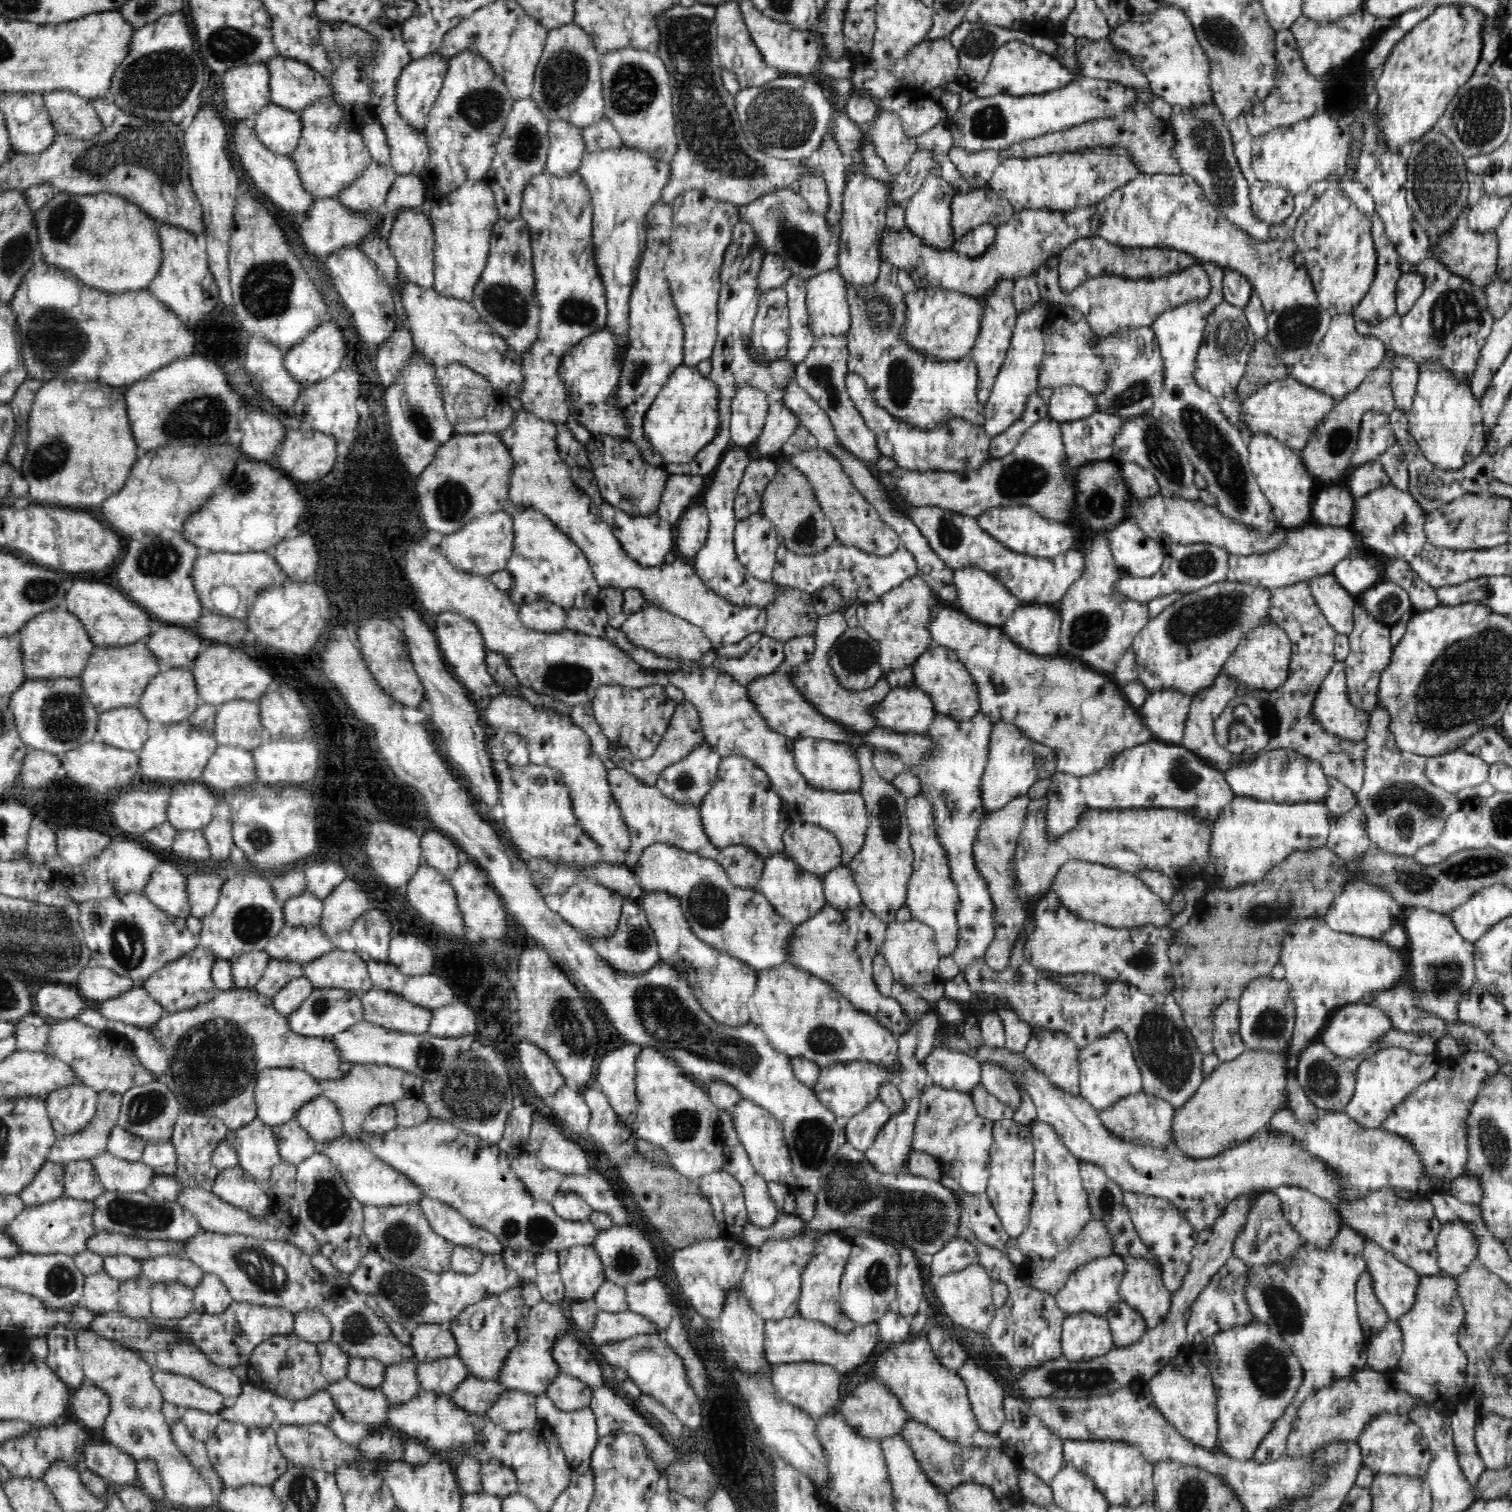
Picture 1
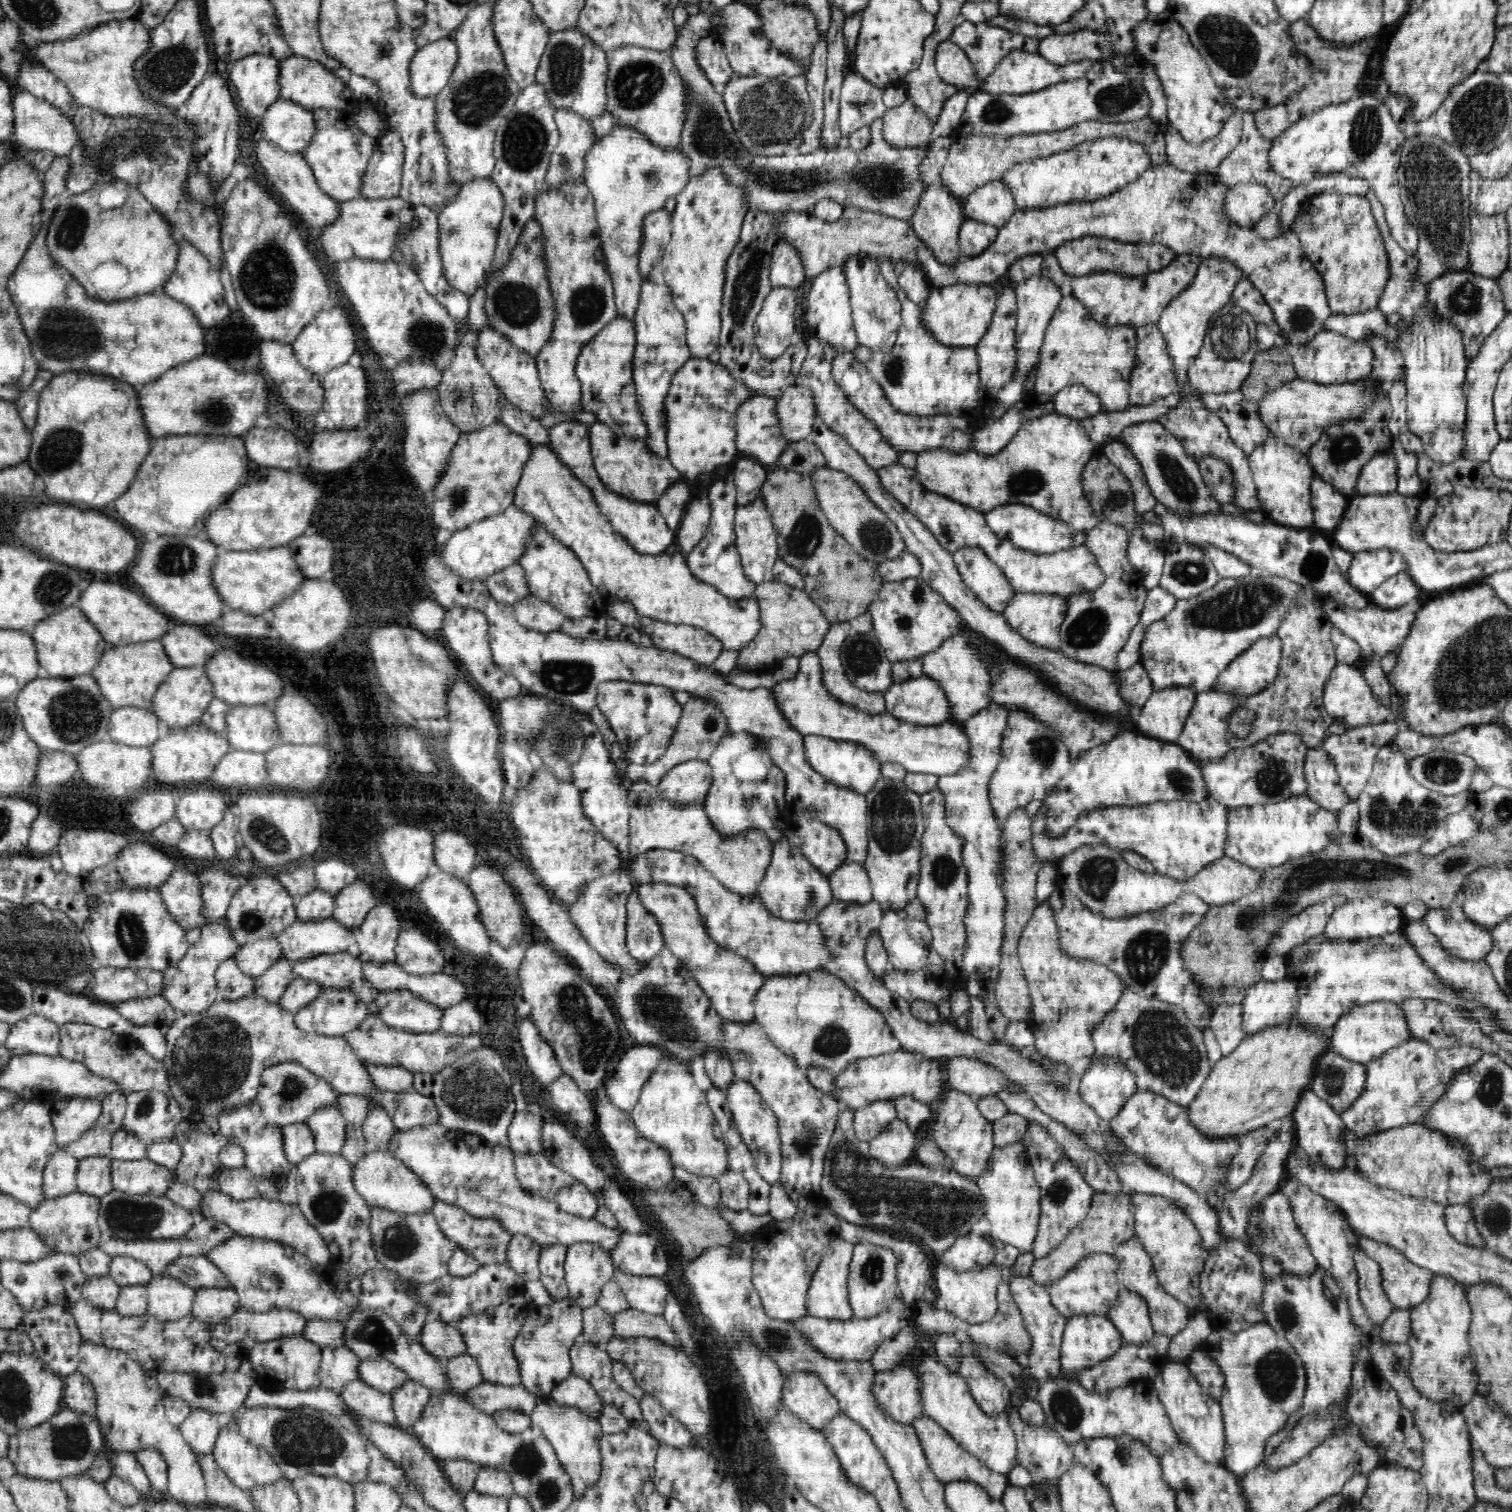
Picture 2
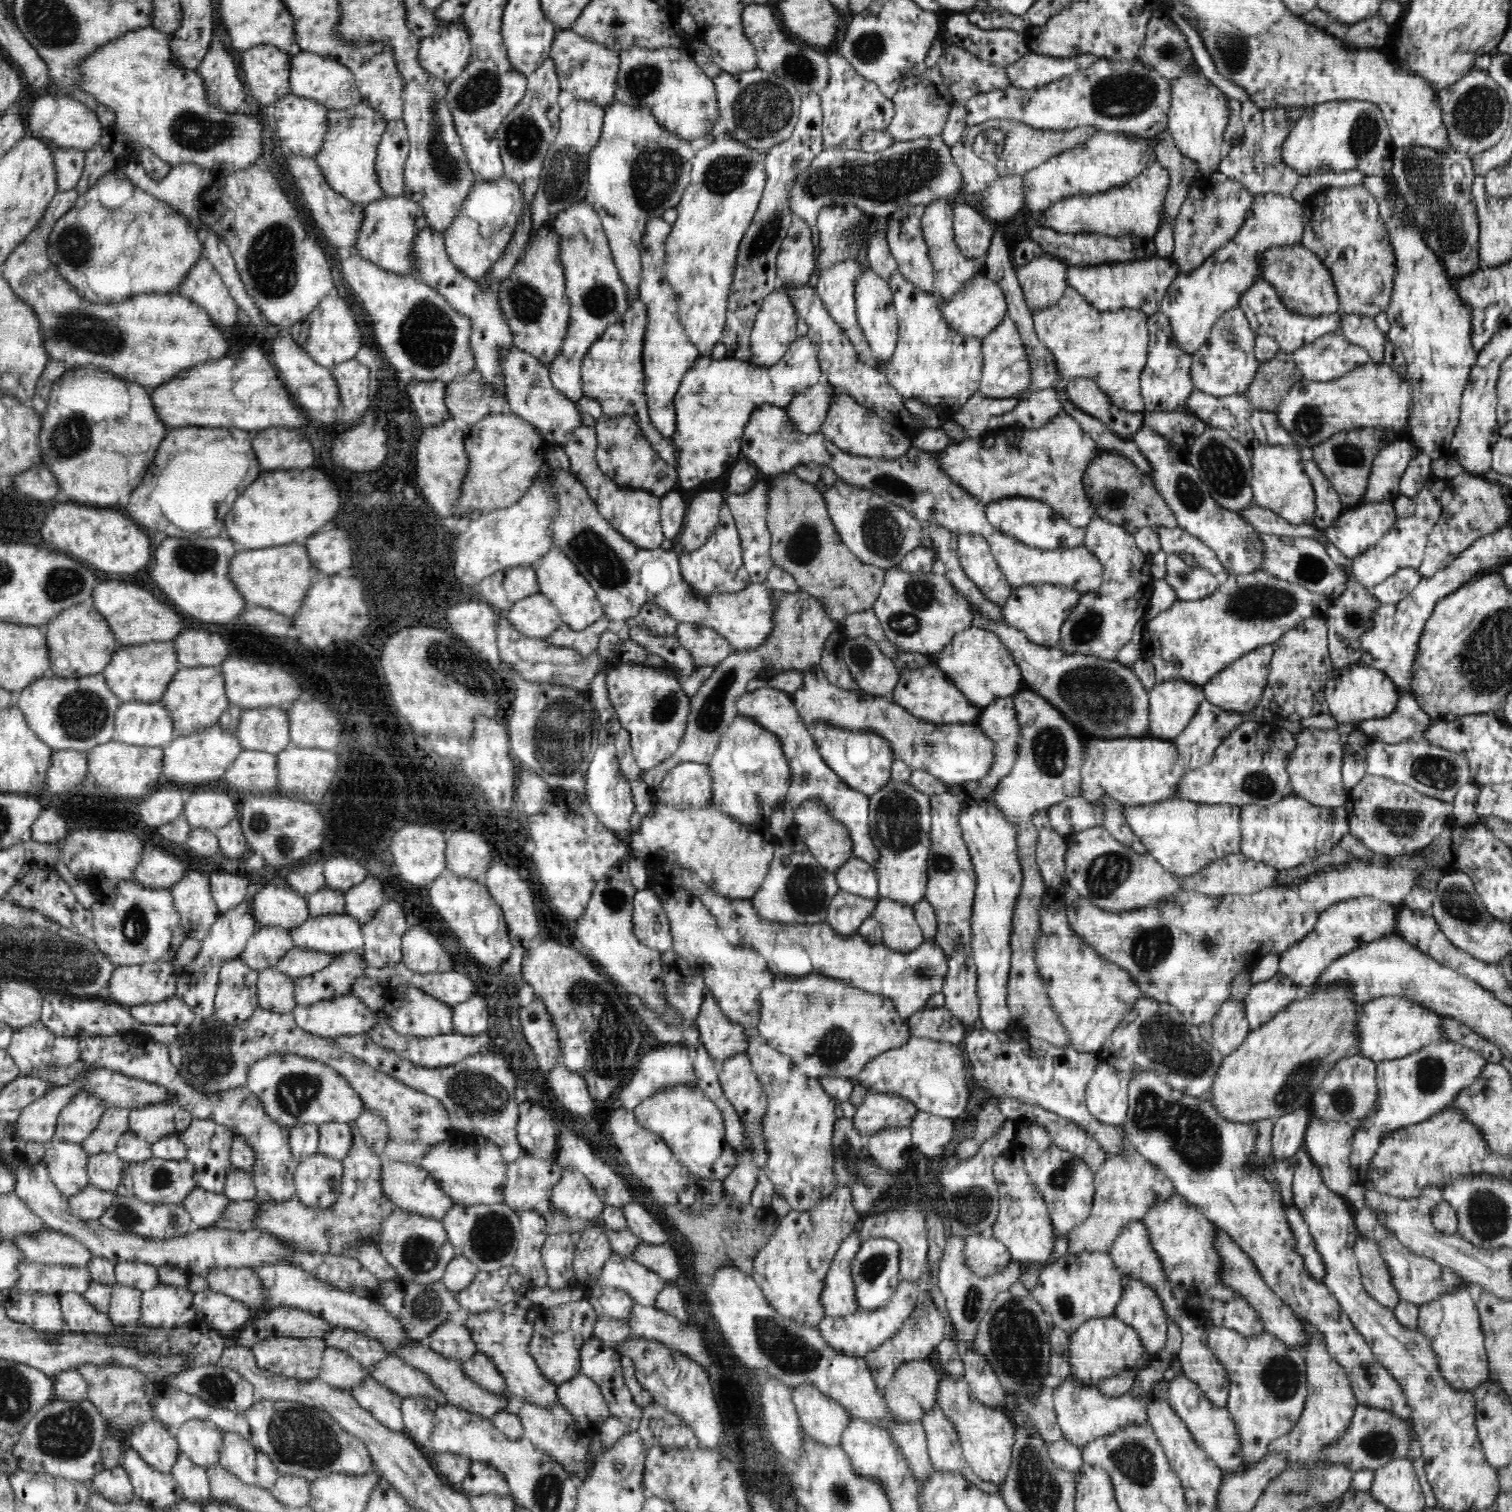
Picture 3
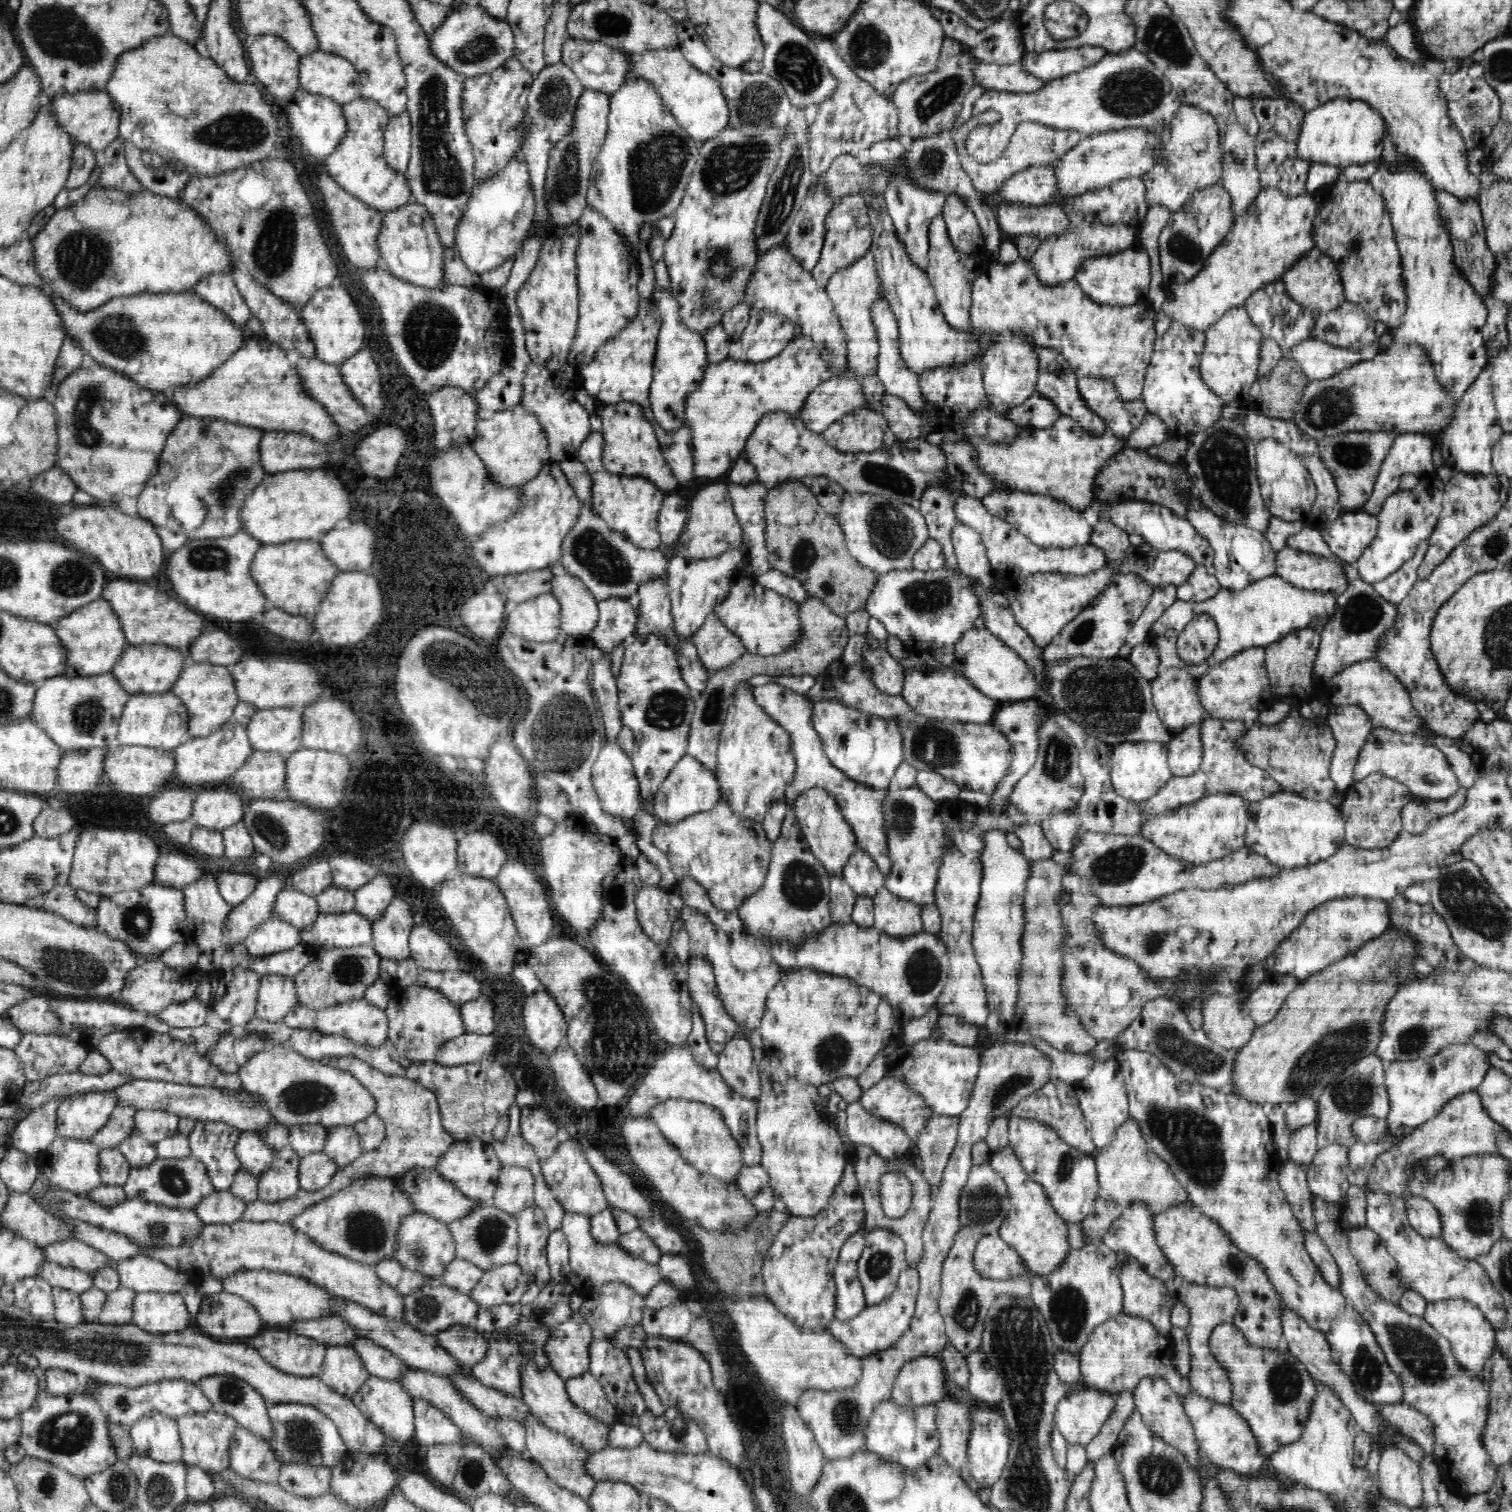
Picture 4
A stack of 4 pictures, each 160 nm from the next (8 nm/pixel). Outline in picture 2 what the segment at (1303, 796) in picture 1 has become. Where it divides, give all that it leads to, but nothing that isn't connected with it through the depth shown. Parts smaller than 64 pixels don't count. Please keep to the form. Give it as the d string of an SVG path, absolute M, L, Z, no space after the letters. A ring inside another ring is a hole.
M1292 732L1270 734L1253 746L1230 750L1222 759L1201 768L1208 798L1226 808L1270 805L1304 795L1307 788L1304 762L1308 748Z

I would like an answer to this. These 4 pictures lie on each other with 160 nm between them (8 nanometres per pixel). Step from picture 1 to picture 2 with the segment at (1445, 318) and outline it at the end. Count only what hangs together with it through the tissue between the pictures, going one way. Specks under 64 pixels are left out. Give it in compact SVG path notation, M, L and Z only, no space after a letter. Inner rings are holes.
M1470 270L1445 274L1430 282L1430 303L1441 318L1446 318L1462 331L1465 353L1469 359L1508 314L1498 278L1487 278ZM1378 309L1354 314L1332 313L1323 331L1332 330L1356 341L1363 340L1367 335L1380 335L1386 341L1394 342L1399 332L1398 325L1386 326L1383 315L1383 312Z

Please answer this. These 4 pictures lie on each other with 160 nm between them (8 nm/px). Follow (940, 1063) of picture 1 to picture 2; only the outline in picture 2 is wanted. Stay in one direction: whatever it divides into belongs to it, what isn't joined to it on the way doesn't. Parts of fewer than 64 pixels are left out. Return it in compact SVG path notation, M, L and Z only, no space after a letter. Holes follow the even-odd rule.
M960 1056L944 1059L944 1065L947 1086L975 1099L997 1096L1002 1091L1016 1094L1018 1100L1028 1098L1025 1088L1021 1088L989 1062L973 1056Z

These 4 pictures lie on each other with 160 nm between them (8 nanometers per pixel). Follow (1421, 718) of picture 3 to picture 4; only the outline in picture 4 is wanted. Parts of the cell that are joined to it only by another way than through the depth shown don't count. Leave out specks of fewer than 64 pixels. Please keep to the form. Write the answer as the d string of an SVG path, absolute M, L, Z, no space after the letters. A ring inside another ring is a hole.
M1436 734L1436 738L1430 742L1446 756L1447 762L1459 782L1459 787L1464 790L1470 789L1479 776L1478 769L1474 767L1470 755L1460 747L1459 740Z

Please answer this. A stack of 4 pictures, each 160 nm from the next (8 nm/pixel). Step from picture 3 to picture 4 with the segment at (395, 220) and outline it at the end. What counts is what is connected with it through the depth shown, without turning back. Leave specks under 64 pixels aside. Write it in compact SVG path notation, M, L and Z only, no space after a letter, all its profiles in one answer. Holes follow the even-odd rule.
M412 201L396 210L384 212L377 238L384 269L395 278L424 289L450 286L444 269L445 245L440 237L433 218L423 204Z

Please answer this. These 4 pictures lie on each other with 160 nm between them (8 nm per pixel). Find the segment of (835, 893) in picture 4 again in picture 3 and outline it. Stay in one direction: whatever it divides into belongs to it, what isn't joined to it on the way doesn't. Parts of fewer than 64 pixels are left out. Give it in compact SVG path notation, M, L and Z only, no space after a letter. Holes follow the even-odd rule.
M839 889L835 897L832 899L832 902L830 902L826 922L838 934L842 934L844 936L859 934L858 928L860 928L860 924L866 920L866 916L868 916L868 914L873 914L874 904L876 904L876 900L858 897Z

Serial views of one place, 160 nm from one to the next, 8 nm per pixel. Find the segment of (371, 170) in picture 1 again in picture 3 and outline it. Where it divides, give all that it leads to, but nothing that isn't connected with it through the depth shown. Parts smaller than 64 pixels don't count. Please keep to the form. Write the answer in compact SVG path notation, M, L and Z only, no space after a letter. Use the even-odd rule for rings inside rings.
M403 119L387 121L377 148L375 169L380 186L388 197L404 196L403 172L410 145Z

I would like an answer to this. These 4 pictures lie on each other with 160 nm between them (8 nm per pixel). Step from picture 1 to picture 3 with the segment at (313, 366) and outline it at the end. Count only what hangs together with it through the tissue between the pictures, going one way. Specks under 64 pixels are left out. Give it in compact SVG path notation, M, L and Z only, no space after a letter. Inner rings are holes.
M338 295L322 298L318 306L304 316L302 321L296 322L289 331L292 338L306 350L314 362L328 369L333 369L337 364L354 358L362 348L361 333L354 319L354 312L348 306L348 302Z

